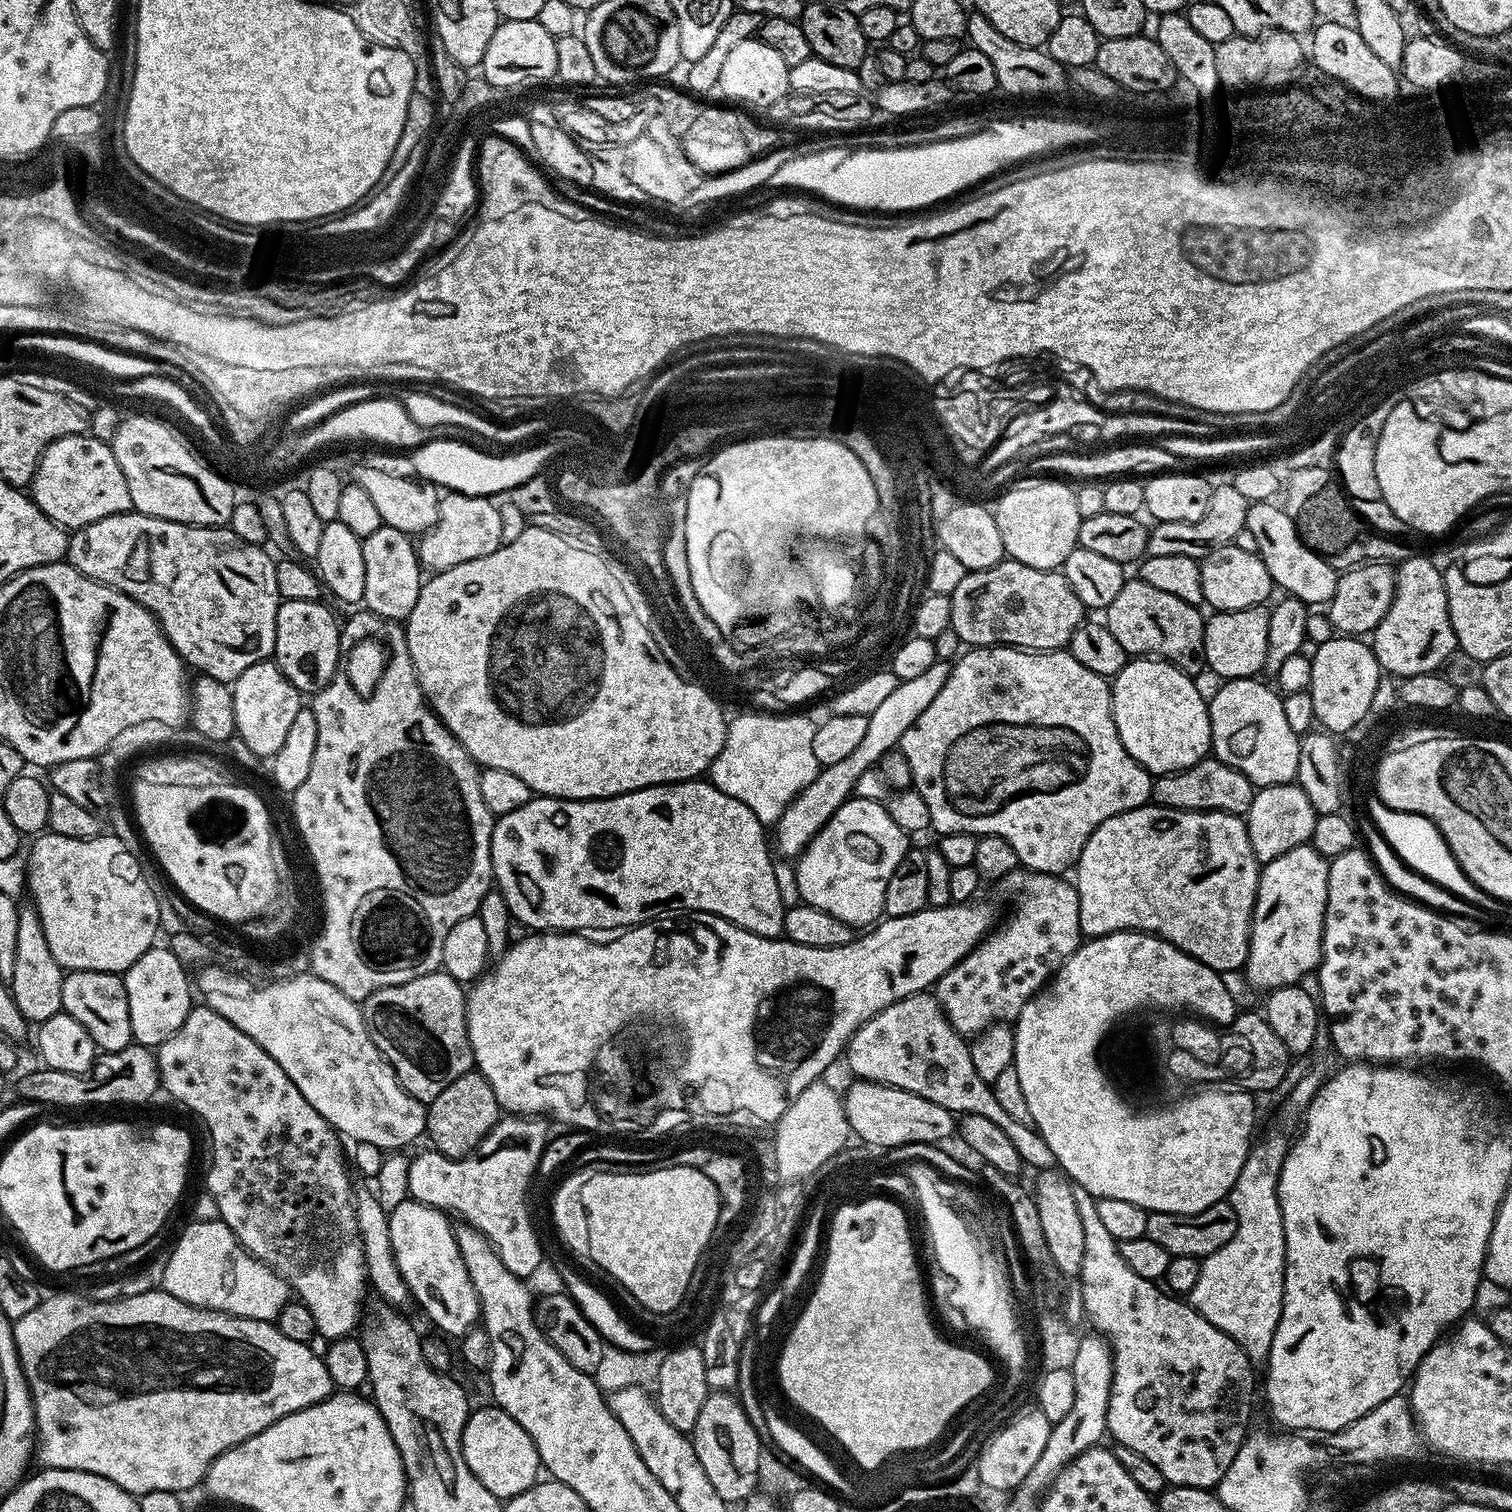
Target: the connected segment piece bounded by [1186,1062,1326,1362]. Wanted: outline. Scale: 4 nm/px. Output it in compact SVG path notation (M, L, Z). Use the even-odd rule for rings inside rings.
M1320 1062L1313 1063L1312 1069L1295 1083L1294 1088L1286 1094L1283 1104L1275 1109L1276 1117L1265 1130L1264 1137L1261 1140L1259 1137L1253 1143L1226 1197L1238 1218L1238 1230L1234 1238L1222 1246L1222 1250L1214 1250L1214 1254L1203 1257L1198 1283L1186 1296L1187 1303L1192 1305L1195 1312L1234 1338L1234 1342L1238 1342L1238 1346L1242 1346L1242 1350L1246 1350L1254 1362L1267 1361L1284 1305L1286 1238L1276 1193L1282 1162L1288 1153L1294 1131L1325 1079L1323 1066Z

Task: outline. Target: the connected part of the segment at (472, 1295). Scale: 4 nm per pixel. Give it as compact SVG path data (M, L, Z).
M411 1198L404 1199L396 1209L388 1213L390 1246L394 1250L398 1270L406 1282L411 1299L420 1303L421 1310L441 1328L439 1331L445 1337L459 1338L466 1335L471 1328L477 1327L478 1321L481 1319L480 1299L474 1290L474 1282L470 1282L466 1262L462 1262L454 1224L451 1224L451 1222L453 1223L439 1208L431 1208L429 1204L423 1204Z

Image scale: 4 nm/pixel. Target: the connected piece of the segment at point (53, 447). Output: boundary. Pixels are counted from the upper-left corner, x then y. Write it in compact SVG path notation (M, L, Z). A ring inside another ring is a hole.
M91 434L66 435L52 442L32 476L30 495L47 517L66 530L85 528L90 522L133 509L126 476L111 445Z

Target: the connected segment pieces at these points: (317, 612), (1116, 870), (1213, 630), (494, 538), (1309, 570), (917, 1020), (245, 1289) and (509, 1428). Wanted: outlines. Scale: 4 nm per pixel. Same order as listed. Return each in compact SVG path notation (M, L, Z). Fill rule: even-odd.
M281 600L276 619L276 651L274 663L286 674L301 694L320 692L334 678L341 658L341 625L324 602L290 602Z
M1149 802L1142 808L1106 818L1106 822L1102 822L1102 826L1098 826L1094 834L1090 834L1086 846L1082 846L1082 854L1074 865L1074 883L1080 907L1080 931L1088 938L1109 936L1115 932L1151 932L1153 936L1161 936L1163 940L1170 941L1178 950L1198 958L1198 962L1210 966L1216 972L1239 973L1248 957L1248 935L1252 932L1252 911L1258 894L1261 867L1262 864L1256 860L1254 850L1251 849L1247 826L1241 817L1231 816L1229 812L1187 812L1181 808L1161 808L1159 804Z
M1267 607L1213 611L1204 622L1204 663L1220 675L1221 681L1246 680L1265 671L1270 638L1270 612Z
M449 491L441 495L440 509L436 525L423 533L418 540L420 563L429 573L445 572L450 566L458 566L462 562L471 562L473 558L486 558L486 554L494 554L504 543L502 538L502 518L499 507L486 496L468 496L465 492Z
M1252 502L1249 503L1248 513L1244 527L1254 534L1258 542L1257 553L1262 558L1266 570L1270 570L1273 585L1277 589L1285 588L1287 595L1298 598L1309 606L1327 605L1334 598L1336 589L1337 569L1332 569L1327 559L1311 552L1300 540L1296 533L1296 523L1292 517L1284 511L1276 502Z
M917 994L907 996L890 1006L886 1010L876 1012L852 1035L846 1049L848 1068L853 1072L853 1077L861 1080L872 1080L876 1084L889 1084L902 1090L910 1090L910 1094L918 1094L930 1102L938 1102L946 1110L954 1114L982 1114L982 1118L990 1118L999 1128L1010 1137L1010 1142L1018 1150L1021 1161L1035 1170L1048 1170L1056 1164L1050 1146L1036 1131L1035 1127L1016 1121L1006 1114L1006 1109L998 1103L998 1098L992 1092L991 1084L978 1078L974 1070L969 1041L956 1031L948 1015L940 1006L940 1001L932 994Z
M193 1219L191 1223L185 1226L184 1233L177 1238L176 1245L164 1264L163 1291L174 1294L174 1298L182 1298L182 1302L195 1308L209 1308L242 1318L275 1321L279 1312L290 1302L288 1283L278 1274L274 1274L274 1270L270 1270L263 1262L249 1256L238 1237L230 1230L230 1226L226 1226L219 1219L210 1222Z
M495 1406L469 1411L460 1439L460 1453L474 1478L504 1502L531 1488L542 1472L540 1455L530 1434L526 1434L510 1414Z

